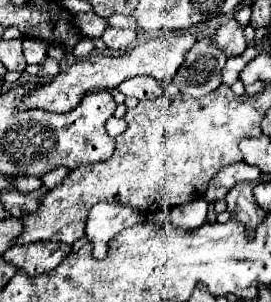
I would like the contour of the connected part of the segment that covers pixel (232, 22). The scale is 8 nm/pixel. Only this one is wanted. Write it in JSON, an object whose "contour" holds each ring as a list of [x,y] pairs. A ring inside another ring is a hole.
{"contour":[[[229,18],[211,38],[213,46],[223,50],[225,56],[235,56],[235,54],[243,54],[243,50],[247,48],[245,38],[243,38],[243,28],[239,28],[235,18]]]}

